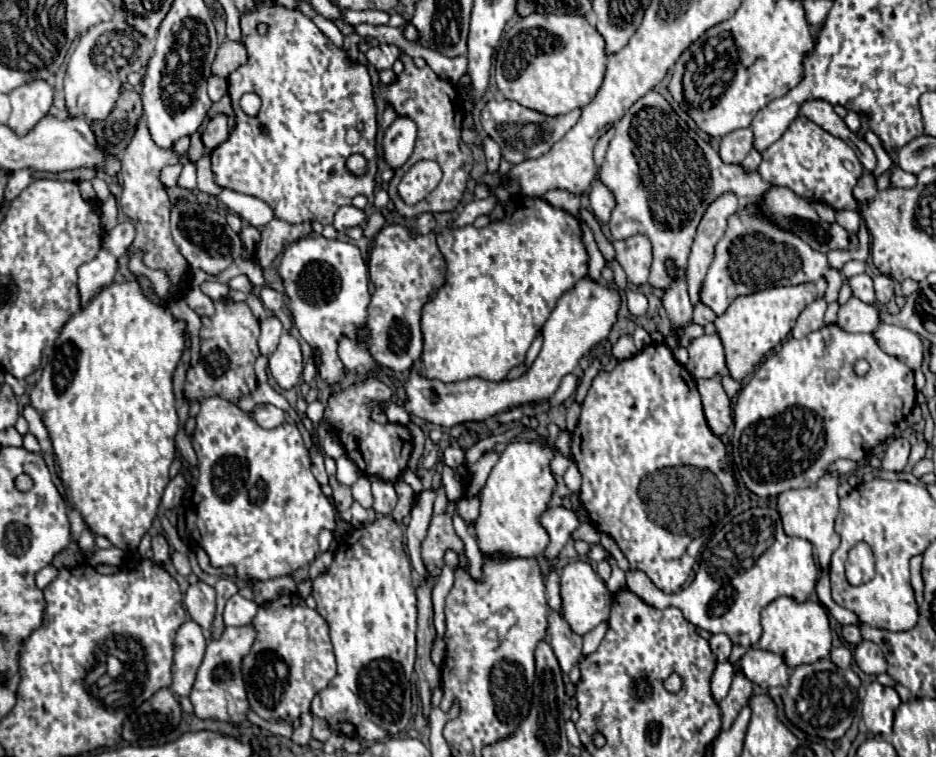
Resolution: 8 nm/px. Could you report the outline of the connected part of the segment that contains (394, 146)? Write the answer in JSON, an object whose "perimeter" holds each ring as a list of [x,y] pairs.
{"perimeter":[[[397,117],[395,123],[385,131],[383,151],[389,167],[397,169],[409,159],[409,155],[413,153],[415,135],[417,127],[413,125],[413,121],[409,121],[409,117]]]}

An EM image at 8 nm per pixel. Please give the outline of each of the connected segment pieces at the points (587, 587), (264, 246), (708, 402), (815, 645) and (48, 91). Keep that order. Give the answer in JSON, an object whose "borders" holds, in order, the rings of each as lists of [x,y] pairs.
{"borders":[[[[575,561],[575,563],[569,563],[561,571],[561,601],[563,601],[561,617],[569,623],[569,627],[577,635],[585,635],[593,627],[597,627],[599,623],[609,619],[609,609],[611,609],[613,597],[611,597],[609,589],[605,587],[605,583],[601,581],[601,577],[593,571],[593,567],[589,563]]],[[[273,219],[261,231],[261,241],[255,251],[255,261],[263,269],[267,269],[275,261],[275,257],[285,249],[285,245],[311,235],[311,233],[313,233],[313,229],[309,222],[301,223],[301,225],[289,225],[281,219]]],[[[717,375],[713,379],[699,379],[697,391],[701,395],[703,413],[705,413],[705,421],[707,421],[709,429],[717,437],[721,437],[727,431],[727,427],[733,423],[731,403],[721,387],[721,377]]],[[[779,597],[761,611],[761,625],[763,625],[763,635],[761,635],[759,647],[781,655],[789,669],[797,665],[811,665],[819,659],[829,657],[829,651],[831,651],[829,619],[827,619],[825,607],[815,601],[797,603],[789,597]]],[[[33,81],[17,87],[9,93],[11,97],[11,117],[7,125],[23,137],[33,129],[33,125],[39,123],[41,117],[47,115],[49,107],[53,105],[53,85],[47,81]]]]}

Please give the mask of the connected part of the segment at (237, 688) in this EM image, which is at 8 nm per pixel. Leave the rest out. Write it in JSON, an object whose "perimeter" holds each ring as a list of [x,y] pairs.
{"perimeter":[[[249,623],[243,627],[225,627],[219,639],[207,641],[207,651],[197,671],[197,679],[189,697],[195,707],[195,715],[199,719],[217,719],[217,721],[233,723],[233,725],[241,725],[245,721],[245,715],[249,711],[249,701],[245,693],[241,661],[245,653],[249,653],[255,641],[255,635],[257,631],[253,629],[253,623]]]}

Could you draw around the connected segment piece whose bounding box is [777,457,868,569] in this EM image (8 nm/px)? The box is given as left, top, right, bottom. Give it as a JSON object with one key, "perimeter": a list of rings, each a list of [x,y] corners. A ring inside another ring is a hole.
{"perimeter":[[[866,457],[859,462],[839,459],[839,461],[833,463],[833,473],[827,473],[825,477],[821,477],[813,487],[807,487],[807,489],[789,489],[785,493],[779,493],[779,497],[777,497],[777,511],[781,513],[781,521],[783,521],[785,533],[791,535],[791,537],[807,539],[813,545],[813,549],[815,549],[815,555],[819,559],[821,569],[829,567],[829,557],[831,557],[831,553],[839,545],[839,535],[833,529],[835,517],[839,513],[839,497],[837,497],[839,477],[845,475],[845,473],[851,473],[857,468],[863,468],[867,464],[868,460]]]}

